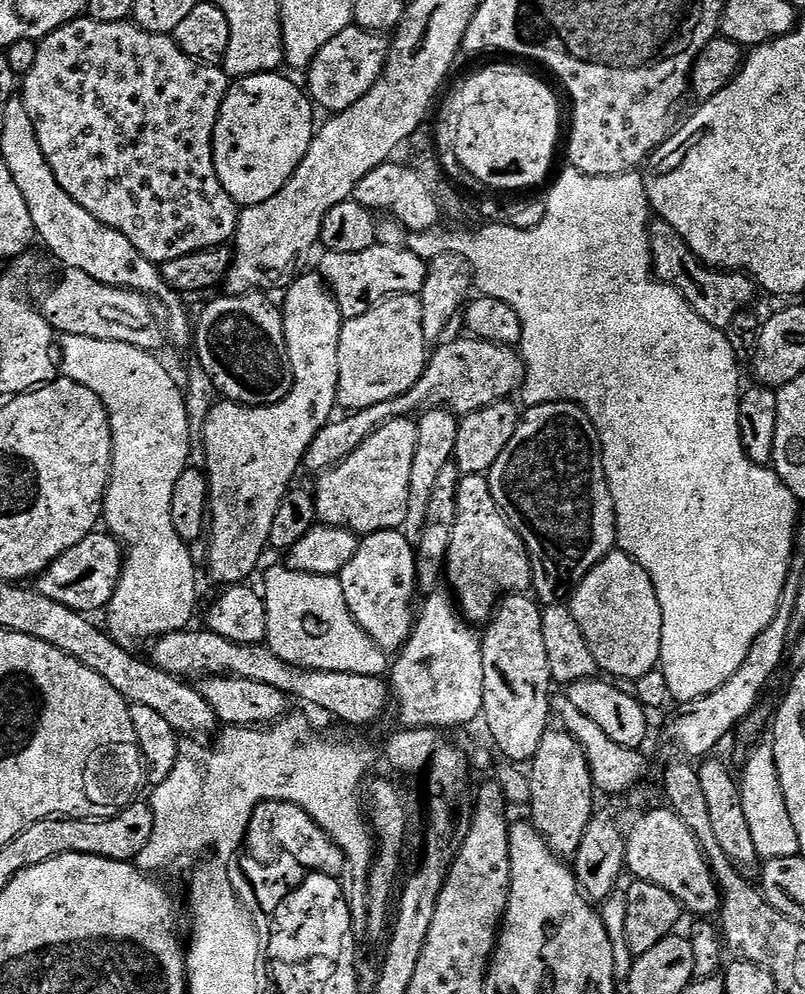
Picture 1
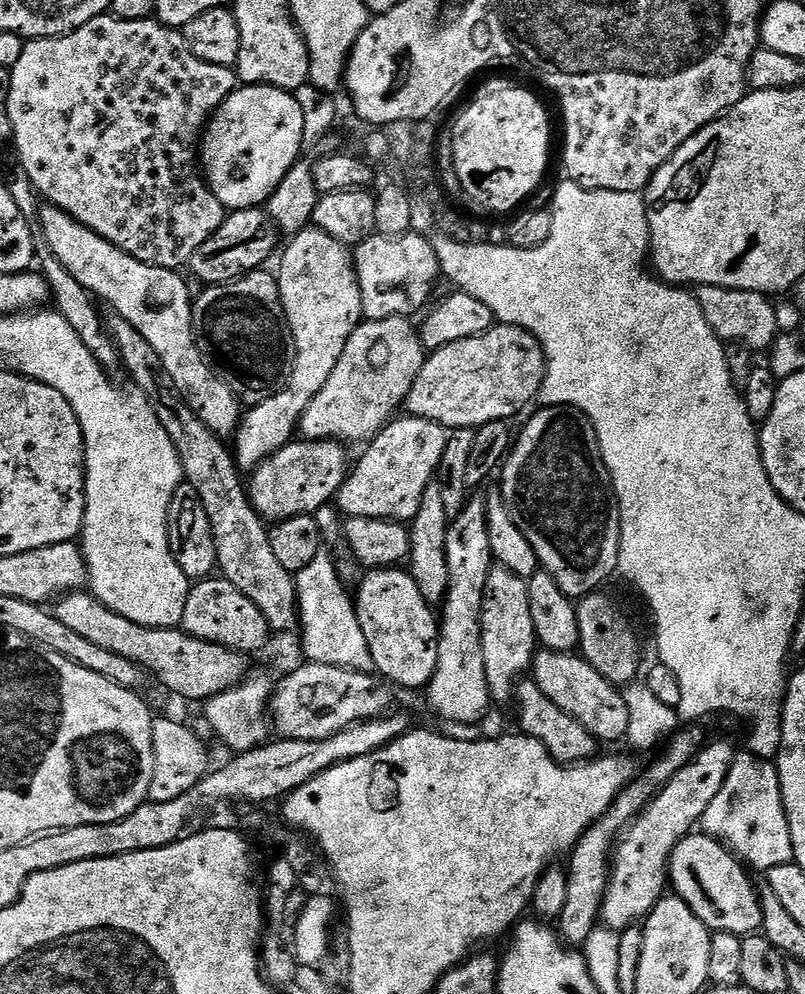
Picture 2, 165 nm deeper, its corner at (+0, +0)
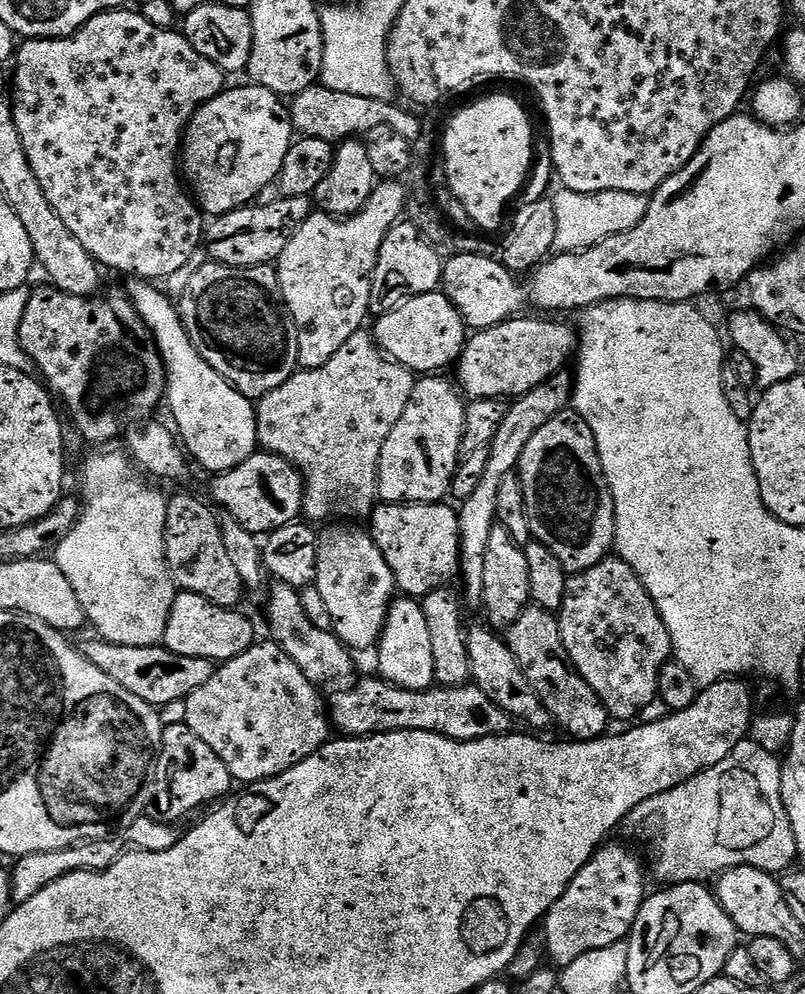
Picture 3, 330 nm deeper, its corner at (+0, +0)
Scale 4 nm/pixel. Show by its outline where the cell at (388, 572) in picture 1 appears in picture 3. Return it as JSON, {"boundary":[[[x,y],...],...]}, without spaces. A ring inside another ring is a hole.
{"boundary":[[[396,598],[388,608],[384,628],[378,643],[376,664],[380,667],[379,675],[389,684],[397,684],[399,688],[421,692],[436,684],[434,678],[434,653],[430,650],[430,629],[426,626],[426,614],[422,614],[420,600],[416,598]]]}

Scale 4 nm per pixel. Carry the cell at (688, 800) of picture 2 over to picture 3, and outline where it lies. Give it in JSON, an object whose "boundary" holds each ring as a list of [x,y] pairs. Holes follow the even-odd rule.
{"boundary":[[[612,843],[597,848],[586,866],[574,874],[574,882],[566,886],[566,894],[550,906],[542,921],[546,956],[557,969],[568,968],[574,958],[582,958],[582,954],[590,954],[590,950],[625,943],[638,918],[638,910],[642,910],[649,895],[650,887],[639,854],[624,844]]]}

